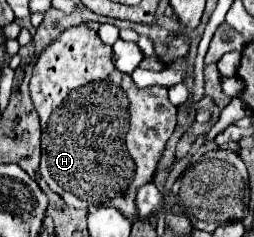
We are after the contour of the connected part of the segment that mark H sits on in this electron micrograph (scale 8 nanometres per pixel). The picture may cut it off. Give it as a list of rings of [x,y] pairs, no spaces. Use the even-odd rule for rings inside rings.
[[[86,25],[66,29],[56,43],[42,51],[30,81],[30,95],[42,125],[40,175],[70,207],[88,209],[112,205],[128,219],[140,219],[136,211],[136,191],[152,181],[166,141],[174,133],[178,109],[170,105],[166,87],[136,89],[130,75],[114,67],[110,53],[112,47],[104,45],[98,33]],[[150,131],[154,131],[156,137],[148,137]]]

